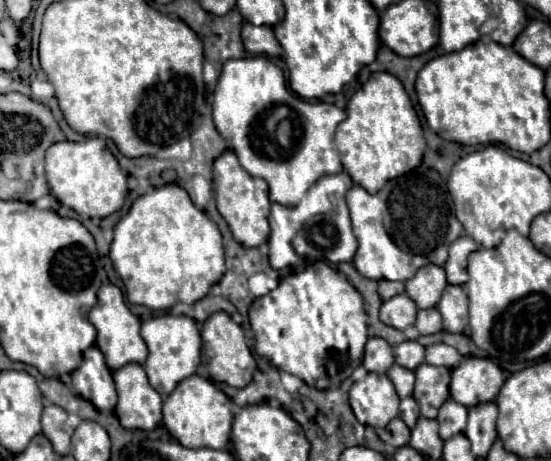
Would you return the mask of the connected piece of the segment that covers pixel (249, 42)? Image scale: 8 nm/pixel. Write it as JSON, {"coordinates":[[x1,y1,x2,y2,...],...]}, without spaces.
{"coordinates":[[245,23,241,37,243,37,243,45,245,45,247,53,259,53,259,55,269,55,269,57,283,55,283,47,275,39,273,29,267,25,255,27,251,23]]}

